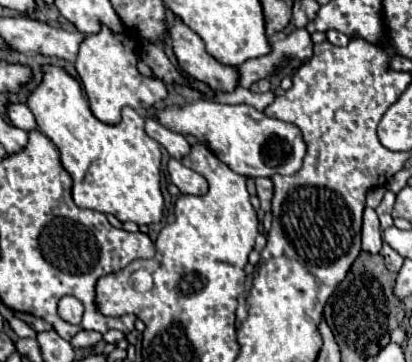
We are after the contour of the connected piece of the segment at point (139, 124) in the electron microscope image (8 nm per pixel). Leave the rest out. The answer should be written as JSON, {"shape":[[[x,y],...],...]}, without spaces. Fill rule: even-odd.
{"shape":[[[43,64],[43,80],[27,98],[27,106],[37,120],[37,130],[43,132],[61,154],[61,164],[73,180],[73,200],[79,208],[97,210],[103,214],[113,214],[121,222],[133,220],[137,224],[153,224],[163,216],[163,194],[161,194],[161,150],[159,142],[149,138],[143,130],[143,116],[133,108],[123,108],[119,124],[105,124],[97,120],[89,108],[89,102],[79,86],[79,82],[61,66]]]}

